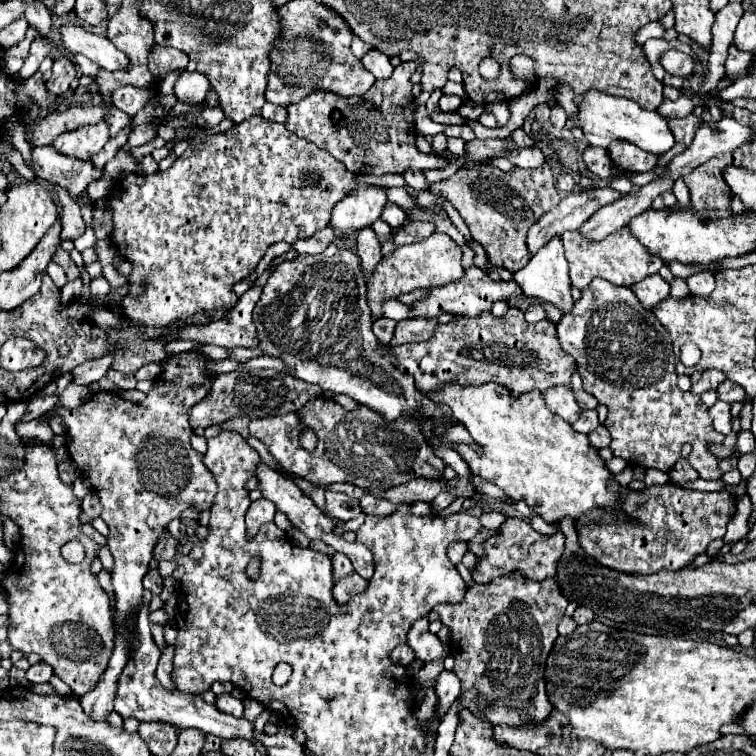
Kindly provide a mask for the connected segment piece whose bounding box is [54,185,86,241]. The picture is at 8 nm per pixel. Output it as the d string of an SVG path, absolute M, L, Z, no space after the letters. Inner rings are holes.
M54 185L54 191L56 191L56 197L58 197L58 205L62 207L62 215L60 215L62 233L60 233L60 237L74 241L86 229L84 219L82 219L82 213L80 213L80 205L76 203L76 199L64 187Z

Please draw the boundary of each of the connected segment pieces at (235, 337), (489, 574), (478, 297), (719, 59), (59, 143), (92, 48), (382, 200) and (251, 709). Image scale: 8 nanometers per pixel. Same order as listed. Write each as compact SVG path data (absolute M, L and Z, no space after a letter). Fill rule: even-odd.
M262 287L248 289L238 303L216 321L206 325L186 325L182 329L168 329L162 339L182 339L182 341L196 341L204 345L218 345L218 347L256 347L256 327L252 325L252 309L260 299Z
M508 517L500 527L498 533L494 533L490 539L484 541L484 557L478 559L476 571L472 571L472 577L476 583L490 583L498 577L504 577L508 573L520 571L526 579L542 581L546 577L554 577L556 563L564 551L564 533L558 529L552 535L542 535L536 529L530 527L528 521Z
M478 267L466 269L464 277L452 285L442 285L440 289L430 289L430 297L412 305L412 317L438 317L440 313L452 313L462 317L478 317L482 311L490 311L492 303L500 299L516 299L522 295L522 289L516 281L492 281L490 275Z
M728 3L724 9L716 13L716 21L712 27L712 47L710 47L708 71L706 71L704 83L698 89L702 95L714 91L720 77L724 75L724 61L728 57L728 47L732 45L734 29L742 15L744 15L742 3Z
M84 125L84 129L74 129L72 133L62 133L54 139L54 149L68 157L86 161L96 155L108 143L108 125Z
M66 23L60 27L60 35L64 41L64 47L86 55L90 61L104 69L126 69L128 67L128 57L116 49L106 37L96 35L92 31L86 31L84 27L76 23Z
M362 187L356 193L338 201L332 209L330 227L340 233L354 233L362 227L372 225L386 205L386 189L384 187Z
M246 697L243 700L243 704L244 718L246 718L250 722L253 722L259 716L259 714L264 711L264 709L262 709L262 707L260 707L260 705L258 705L258 703L254 701L254 699L250 699L250 697Z

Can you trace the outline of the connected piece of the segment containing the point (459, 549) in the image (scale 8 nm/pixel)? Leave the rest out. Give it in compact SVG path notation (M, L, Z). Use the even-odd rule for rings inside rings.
M456 543L456 545L452 545L452 549L448 549L448 559L452 563L460 565L462 563L462 557L466 555L466 551L468 551L468 545L466 543Z

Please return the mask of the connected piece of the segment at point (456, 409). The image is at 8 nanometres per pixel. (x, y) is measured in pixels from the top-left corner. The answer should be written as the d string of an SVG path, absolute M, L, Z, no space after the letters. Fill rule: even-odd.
M486 383L480 387L462 387L462 385L446 385L438 393L428 393L434 401L444 401L452 409L452 421L460 421L470 431L472 439L484 447L484 453L476 453L468 445L458 445L456 451L468 463L474 475L484 477L486 481L498 485L508 497L524 499L528 507L538 513L546 523L558 525L564 517L580 519L586 511L602 509L612 513L614 523L632 523L634 519L620 509L622 493L610 491L608 485L614 479L614 473L606 467L604 459L598 451L588 445L588 437L584 433L576 433L562 417L556 417L542 399L542 393L522 393L518 399L510 399L506 389L498 383Z

